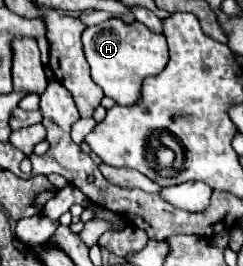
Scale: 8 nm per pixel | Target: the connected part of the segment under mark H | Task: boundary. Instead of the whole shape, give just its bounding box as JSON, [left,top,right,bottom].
[83,19,169,105]

